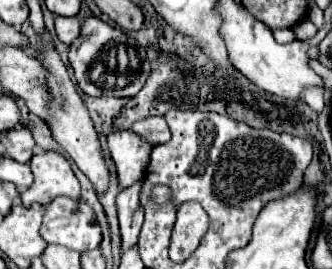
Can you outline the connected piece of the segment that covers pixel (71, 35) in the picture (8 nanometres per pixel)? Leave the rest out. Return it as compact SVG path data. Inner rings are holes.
M57 17L55 31L63 43L71 45L77 39L77 35L81 33L81 19L79 17Z

